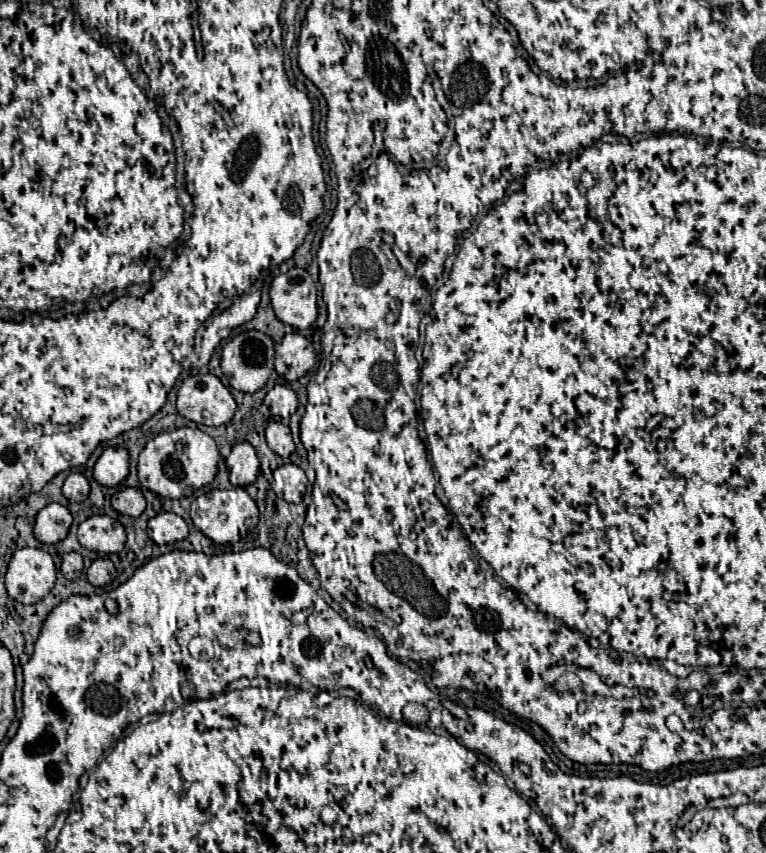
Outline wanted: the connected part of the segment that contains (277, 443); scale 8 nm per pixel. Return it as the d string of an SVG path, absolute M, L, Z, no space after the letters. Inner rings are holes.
M280 422L268 424L268 428L266 428L266 440L268 440L268 446L278 456L282 456L284 460L296 450L292 434L290 434L290 428L286 424L280 424Z

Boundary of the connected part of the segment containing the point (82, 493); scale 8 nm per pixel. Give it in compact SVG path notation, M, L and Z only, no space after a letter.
M70 474L64 480L62 492L70 502L84 502L90 494L90 486L88 486L88 480L82 474Z

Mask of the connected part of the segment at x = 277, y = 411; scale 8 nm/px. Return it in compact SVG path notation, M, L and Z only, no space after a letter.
M276 384L264 398L264 404L270 408L270 412L276 418L288 418L296 412L298 408L298 398L296 392L290 386Z

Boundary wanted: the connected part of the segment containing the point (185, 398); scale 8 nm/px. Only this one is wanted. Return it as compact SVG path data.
M212 374L190 376L178 390L178 412L196 424L222 426L232 420L236 402L230 390Z

